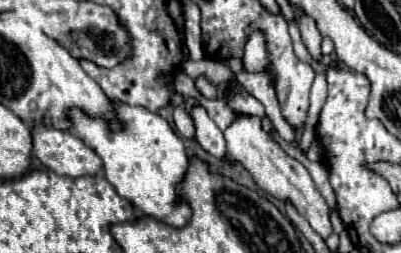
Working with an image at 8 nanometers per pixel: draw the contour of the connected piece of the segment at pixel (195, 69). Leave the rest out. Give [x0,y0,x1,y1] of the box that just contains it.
[182,60,234,86]

